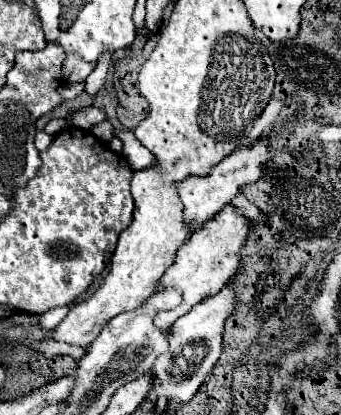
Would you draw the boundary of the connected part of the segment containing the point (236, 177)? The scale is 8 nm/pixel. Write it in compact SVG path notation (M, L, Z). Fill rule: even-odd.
M257 141L251 147L243 147L237 149L235 153L231 153L229 157L225 157L221 163L217 163L217 167L213 167L213 171L209 175L203 177L189 177L183 179L181 183L177 183L177 193L183 199L183 209L185 209L185 227L189 233L199 231L209 219L213 219L239 191L241 185L245 183L253 183L261 177L261 167L265 165L267 159L267 145L265 141Z

